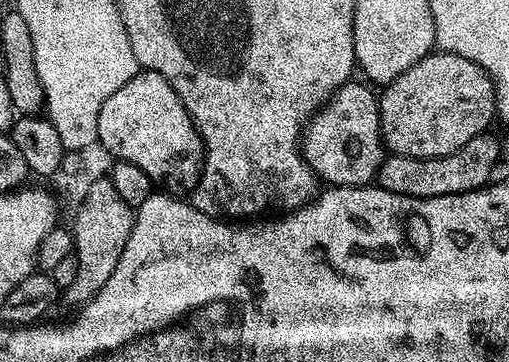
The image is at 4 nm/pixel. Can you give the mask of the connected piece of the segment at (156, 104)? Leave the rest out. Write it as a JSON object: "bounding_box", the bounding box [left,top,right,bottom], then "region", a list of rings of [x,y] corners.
{"bounding_box":[97,71,205,194],"region":[[[138,71],[131,82],[119,86],[119,90],[103,102],[103,110],[99,110],[97,138],[100,147],[105,147],[114,161],[122,160],[139,166],[139,170],[143,170],[143,174],[147,174],[162,193],[189,194],[201,181],[205,143],[179,94],[175,94],[167,78],[159,74]]]}

